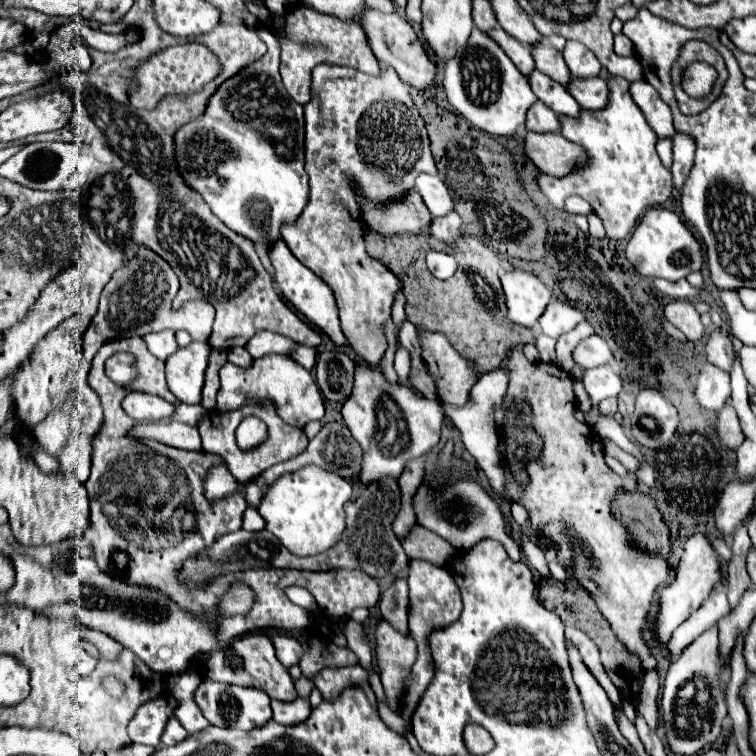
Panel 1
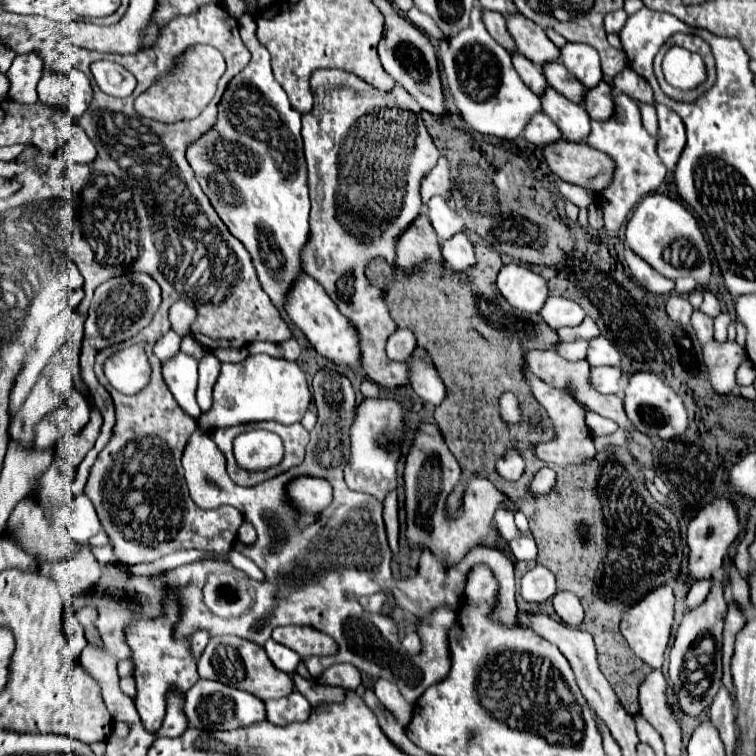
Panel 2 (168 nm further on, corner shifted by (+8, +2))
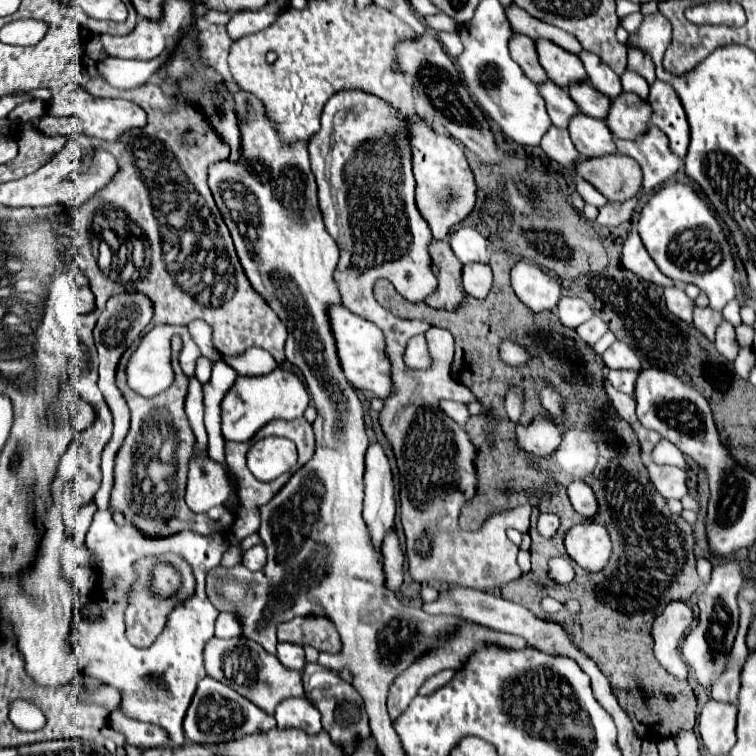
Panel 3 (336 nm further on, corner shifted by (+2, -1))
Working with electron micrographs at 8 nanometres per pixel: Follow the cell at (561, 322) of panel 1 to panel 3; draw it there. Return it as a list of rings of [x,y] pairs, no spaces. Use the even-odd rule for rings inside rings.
[[[561,297],[557,305],[557,315],[563,325],[575,329],[593,317],[593,309],[579,297]]]

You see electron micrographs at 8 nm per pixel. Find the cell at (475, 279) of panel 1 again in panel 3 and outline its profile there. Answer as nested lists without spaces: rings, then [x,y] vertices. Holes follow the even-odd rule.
[[[503,251],[493,253],[491,269],[495,281],[487,299],[479,301],[467,297],[455,313],[437,311],[425,303],[409,303],[399,293],[395,293],[389,281],[381,279],[375,285],[377,301],[393,315],[401,319],[421,319],[435,327],[451,331],[451,335],[455,337],[455,347],[461,351],[461,361],[455,371],[455,377],[461,379],[463,375],[469,375],[469,383],[465,385],[479,397],[481,403],[485,403],[483,405],[485,413],[479,417],[471,417],[465,425],[473,445],[479,451],[475,459],[479,485],[475,499],[463,507],[459,525],[465,531],[477,531],[491,513],[513,509],[527,503],[531,489],[543,491],[545,493],[543,499],[547,499],[547,503],[541,501],[537,511],[557,513],[561,517],[561,527],[555,539],[539,537],[535,529],[539,513],[533,513],[529,535],[533,541],[557,541],[557,543],[539,543],[539,549],[535,549],[533,543],[531,571],[521,579],[503,585],[501,595],[515,603],[523,603],[533,613],[541,613],[539,607],[541,601],[533,601],[533,597],[539,595],[537,589],[539,585],[545,587],[541,595],[551,595],[561,603],[565,603],[567,599],[579,599],[581,613],[579,615],[563,613],[565,617],[561,617],[559,623],[569,631],[571,641],[575,641],[575,645],[579,645],[579,649],[583,649],[583,653],[587,653],[587,657],[591,657],[597,663],[597,667],[609,677],[613,693],[623,711],[633,721],[637,735],[641,739],[661,741],[667,737],[675,737],[679,729],[691,731],[695,727],[695,713],[697,713],[695,693],[687,681],[679,681],[677,677],[667,673],[653,655],[653,641],[651,641],[653,623],[649,621],[649,599],[659,601],[659,605],[663,605],[663,601],[667,599],[685,601],[699,589],[699,585],[703,585],[703,581],[695,571],[693,529],[683,517],[673,515],[667,507],[667,501],[659,497],[659,493],[655,493],[655,487],[651,485],[647,469],[641,461],[639,441],[631,425],[627,425],[627,421],[623,421],[615,413],[615,409],[611,409],[611,401],[603,389],[605,365],[601,355],[597,355],[575,333],[575,329],[565,327],[553,311],[535,313],[517,299],[509,283],[511,261],[507,253]],[[503,339],[519,341],[531,351],[533,359],[529,361],[527,367],[515,369],[507,365],[507,369],[503,369],[505,363],[499,359],[499,343]],[[509,383],[517,383],[525,391],[525,413],[521,417],[523,425],[531,423],[537,411],[541,411],[539,389],[543,385],[557,387],[557,391],[565,397],[567,411],[565,417],[557,421],[563,441],[551,455],[549,463],[553,465],[543,465],[543,471],[529,467],[527,453],[515,443],[515,423],[507,417],[503,407]],[[489,411],[497,411],[497,417],[491,419]],[[487,423],[493,423],[495,427],[493,439],[487,439],[485,433]],[[509,479],[519,481],[525,493],[505,497],[501,485]],[[573,479],[589,483],[597,493],[599,515],[595,517],[595,521],[607,527],[613,541],[613,557],[611,565],[607,565],[599,575],[587,573],[579,565],[575,565],[577,577],[573,579],[573,583],[559,587],[557,583],[547,579],[547,561],[555,555],[567,557],[567,553],[563,551],[563,543],[559,541],[563,541],[565,533],[579,523],[579,513],[575,513],[567,497],[567,485]],[[551,481],[555,481],[557,493],[547,495],[549,487],[553,485]],[[637,681],[643,681],[643,685],[647,687],[649,705],[641,701]],[[667,693],[673,693],[675,701],[669,701]]]

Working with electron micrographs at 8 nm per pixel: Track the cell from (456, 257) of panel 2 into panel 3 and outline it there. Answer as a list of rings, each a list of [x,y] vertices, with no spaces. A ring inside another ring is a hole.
[[[481,263],[463,267],[463,287],[465,287],[467,295],[471,295],[475,299],[485,299],[491,285],[493,285],[491,267],[481,265]]]

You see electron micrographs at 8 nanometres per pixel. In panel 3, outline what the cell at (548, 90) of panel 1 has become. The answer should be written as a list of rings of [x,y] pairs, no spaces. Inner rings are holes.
[[[583,113],[575,115],[569,121],[569,135],[585,159],[617,153],[613,133],[607,129],[605,121],[587,117]]]

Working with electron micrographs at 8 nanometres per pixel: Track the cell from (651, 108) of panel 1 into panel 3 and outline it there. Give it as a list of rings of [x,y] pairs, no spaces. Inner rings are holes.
[[[627,47],[627,49],[629,49],[629,65],[627,65],[627,69],[631,69],[631,71],[639,73],[641,77],[645,77],[647,83],[655,81],[655,65],[653,65],[651,57],[647,57],[647,53],[643,53],[639,49],[631,49],[631,47]]]

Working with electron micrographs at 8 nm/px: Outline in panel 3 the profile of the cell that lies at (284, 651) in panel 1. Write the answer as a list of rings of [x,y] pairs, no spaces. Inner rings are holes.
[[[279,643],[277,645],[277,659],[287,669],[303,671],[303,667],[305,667],[305,653],[303,653],[303,647],[297,643]]]

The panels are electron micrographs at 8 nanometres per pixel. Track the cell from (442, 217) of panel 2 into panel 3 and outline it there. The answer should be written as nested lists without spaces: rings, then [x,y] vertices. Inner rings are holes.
[[[471,227],[459,229],[457,233],[451,235],[449,243],[451,243],[453,253],[459,257],[459,261],[463,265],[467,265],[467,263],[489,263],[487,239],[479,231],[475,231]]]

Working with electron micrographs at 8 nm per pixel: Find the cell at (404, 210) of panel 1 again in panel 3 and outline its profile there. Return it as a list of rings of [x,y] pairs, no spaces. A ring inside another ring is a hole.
[[[433,241],[429,247],[431,259],[433,259],[433,273],[439,279],[439,289],[427,297],[427,305],[433,309],[443,311],[455,311],[467,297],[463,285],[461,285],[461,261],[451,253],[451,247],[447,241]]]

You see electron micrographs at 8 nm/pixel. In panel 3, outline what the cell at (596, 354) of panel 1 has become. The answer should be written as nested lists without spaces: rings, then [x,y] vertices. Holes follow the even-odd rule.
[[[615,341],[605,353],[603,353],[603,361],[611,371],[635,371],[635,383],[638,372],[641,369],[641,361],[637,357],[637,353],[623,341]]]

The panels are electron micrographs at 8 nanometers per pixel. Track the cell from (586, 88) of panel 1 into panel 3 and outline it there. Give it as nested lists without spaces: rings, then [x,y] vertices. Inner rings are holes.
[[[621,93],[611,99],[611,111],[607,115],[607,127],[619,139],[635,139],[647,131],[651,121],[651,105],[635,93]]]

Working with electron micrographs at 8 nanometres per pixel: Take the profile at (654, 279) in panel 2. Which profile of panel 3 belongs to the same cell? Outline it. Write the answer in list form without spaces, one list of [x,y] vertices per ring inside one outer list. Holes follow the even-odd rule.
[[[631,229],[631,233],[627,235],[627,239],[623,243],[621,261],[623,261],[625,269],[633,271],[635,275],[639,275],[639,277],[643,277],[651,283],[657,283],[657,285],[663,285],[663,287],[673,285],[673,281],[657,269],[657,265],[653,263],[653,259],[645,251],[645,247],[643,247],[639,235],[637,235],[637,229]]]

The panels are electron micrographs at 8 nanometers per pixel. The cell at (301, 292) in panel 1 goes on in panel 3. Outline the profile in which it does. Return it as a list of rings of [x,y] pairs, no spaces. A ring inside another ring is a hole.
[[[333,307],[331,309],[331,327],[333,335],[337,341],[337,353],[341,367],[345,371],[347,381],[357,389],[357,391],[369,391],[379,399],[391,397],[395,393],[395,385],[391,385],[391,363],[385,351],[385,341],[383,341],[383,331],[373,325],[371,321],[349,313],[345,307]]]

